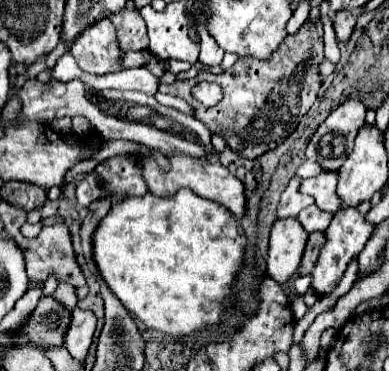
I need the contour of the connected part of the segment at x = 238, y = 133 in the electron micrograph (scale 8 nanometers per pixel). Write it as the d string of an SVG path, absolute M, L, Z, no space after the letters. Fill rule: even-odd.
M308 20L296 34L288 36L268 60L240 58L230 70L220 76L200 72L196 78L176 80L174 84L160 84L160 92L178 96L194 108L194 116L218 136L224 136L226 146L242 158L254 160L268 150L280 146L298 126L302 116L312 108L318 88L318 64L324 60L324 30L320 20ZM200 80L218 82L224 90L224 98L214 108L204 108L190 96L190 88Z

